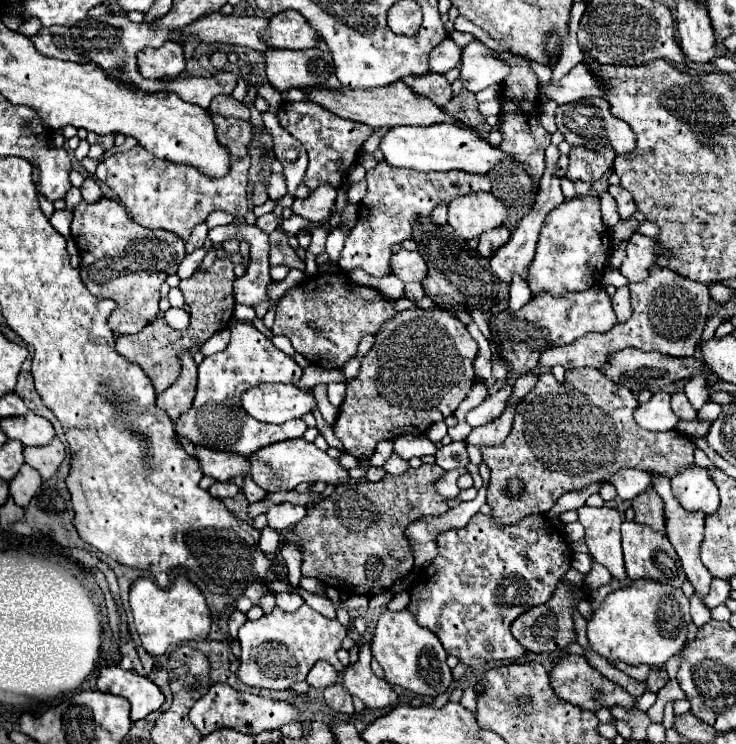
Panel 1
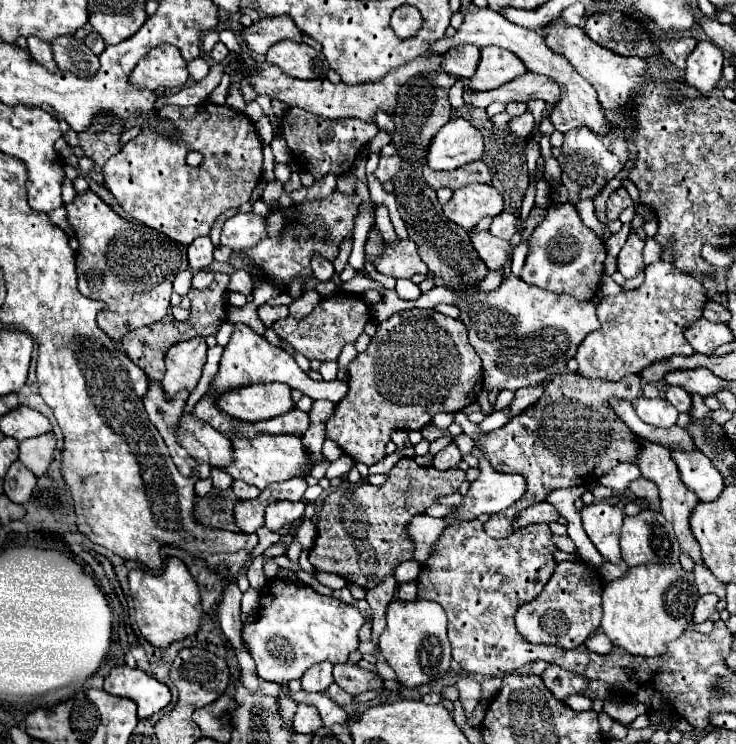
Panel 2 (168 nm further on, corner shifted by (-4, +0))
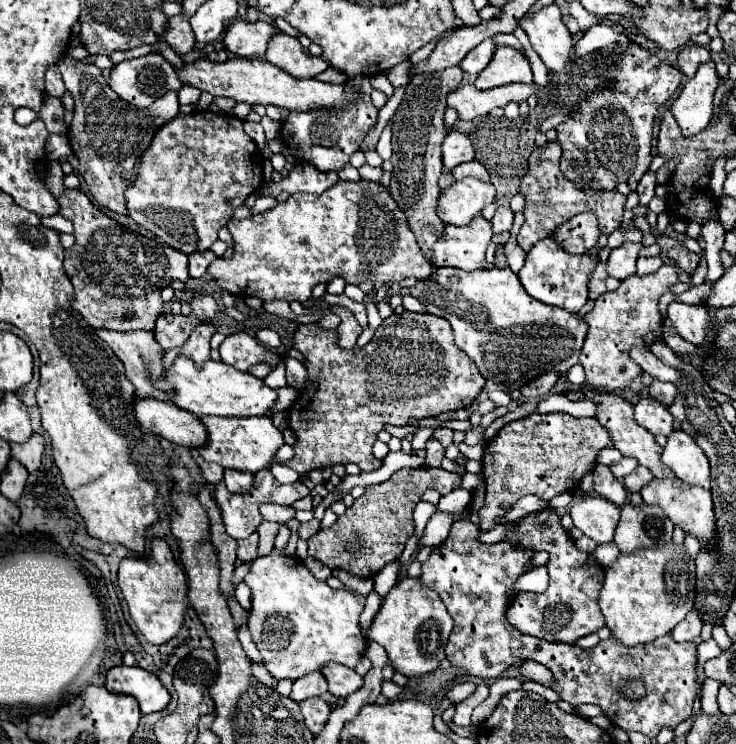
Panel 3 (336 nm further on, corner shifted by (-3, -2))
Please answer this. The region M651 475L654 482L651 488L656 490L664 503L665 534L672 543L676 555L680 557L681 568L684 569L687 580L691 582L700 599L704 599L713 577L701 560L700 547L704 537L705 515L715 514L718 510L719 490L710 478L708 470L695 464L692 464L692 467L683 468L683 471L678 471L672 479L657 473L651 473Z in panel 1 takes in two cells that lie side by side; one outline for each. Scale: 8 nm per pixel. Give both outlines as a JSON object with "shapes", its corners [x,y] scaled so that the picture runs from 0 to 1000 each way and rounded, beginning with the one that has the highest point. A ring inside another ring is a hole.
{"shapes":[[[[940,624],[912,644],[912,659],[932,685],[971,691],[978,677],[977,659],[961,630]]],[[[885,636],[885,638],[886,647],[889,648],[885,656],[891,659],[902,676],[904,718],[913,730],[918,746],[924,749],[925,763],[929,765],[933,780],[939,782],[951,805],[957,805],[962,798],[969,780],[967,772],[958,763],[951,749],[951,735],[957,722],[958,691],[952,687],[935,687],[921,675],[921,672],[918,672],[916,663],[912,659],[910,641],[893,636]]]]}

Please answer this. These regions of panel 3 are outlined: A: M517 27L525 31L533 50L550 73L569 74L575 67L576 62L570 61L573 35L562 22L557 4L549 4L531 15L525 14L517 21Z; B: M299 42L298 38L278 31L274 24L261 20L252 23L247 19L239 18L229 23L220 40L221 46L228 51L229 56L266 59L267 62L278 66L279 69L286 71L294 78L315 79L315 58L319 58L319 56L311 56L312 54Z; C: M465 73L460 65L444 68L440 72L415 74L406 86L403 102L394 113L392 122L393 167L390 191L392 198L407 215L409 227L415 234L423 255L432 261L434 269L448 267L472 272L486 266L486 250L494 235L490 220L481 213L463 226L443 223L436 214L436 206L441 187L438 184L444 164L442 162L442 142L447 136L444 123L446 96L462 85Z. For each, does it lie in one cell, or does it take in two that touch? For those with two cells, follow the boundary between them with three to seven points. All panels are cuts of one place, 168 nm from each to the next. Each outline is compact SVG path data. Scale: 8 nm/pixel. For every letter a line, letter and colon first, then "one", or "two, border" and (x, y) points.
A: one
B: two, border (277, 30), (267, 41), (264, 58)
C: two, border (445, 225), (442, 233), (432, 243), (432, 260)

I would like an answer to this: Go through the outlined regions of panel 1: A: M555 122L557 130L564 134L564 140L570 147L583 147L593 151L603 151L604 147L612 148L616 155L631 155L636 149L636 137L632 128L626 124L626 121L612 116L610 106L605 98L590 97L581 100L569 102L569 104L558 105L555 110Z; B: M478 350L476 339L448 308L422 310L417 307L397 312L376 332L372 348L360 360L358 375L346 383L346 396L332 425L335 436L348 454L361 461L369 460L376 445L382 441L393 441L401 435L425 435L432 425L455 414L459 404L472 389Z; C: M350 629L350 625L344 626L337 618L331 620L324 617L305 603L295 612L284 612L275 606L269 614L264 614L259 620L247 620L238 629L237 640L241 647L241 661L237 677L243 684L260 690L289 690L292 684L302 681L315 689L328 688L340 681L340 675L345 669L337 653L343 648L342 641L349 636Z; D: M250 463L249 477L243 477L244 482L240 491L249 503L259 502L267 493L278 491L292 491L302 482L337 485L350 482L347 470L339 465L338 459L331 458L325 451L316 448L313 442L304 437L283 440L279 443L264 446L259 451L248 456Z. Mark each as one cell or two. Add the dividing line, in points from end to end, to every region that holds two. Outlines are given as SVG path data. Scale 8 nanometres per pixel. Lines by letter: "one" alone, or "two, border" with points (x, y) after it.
A: one
B: one
C: two, border (339, 675), (327, 661), (319, 660), (307, 672), (305, 680)
D: two, border (248, 477), (258, 485), (267, 492)

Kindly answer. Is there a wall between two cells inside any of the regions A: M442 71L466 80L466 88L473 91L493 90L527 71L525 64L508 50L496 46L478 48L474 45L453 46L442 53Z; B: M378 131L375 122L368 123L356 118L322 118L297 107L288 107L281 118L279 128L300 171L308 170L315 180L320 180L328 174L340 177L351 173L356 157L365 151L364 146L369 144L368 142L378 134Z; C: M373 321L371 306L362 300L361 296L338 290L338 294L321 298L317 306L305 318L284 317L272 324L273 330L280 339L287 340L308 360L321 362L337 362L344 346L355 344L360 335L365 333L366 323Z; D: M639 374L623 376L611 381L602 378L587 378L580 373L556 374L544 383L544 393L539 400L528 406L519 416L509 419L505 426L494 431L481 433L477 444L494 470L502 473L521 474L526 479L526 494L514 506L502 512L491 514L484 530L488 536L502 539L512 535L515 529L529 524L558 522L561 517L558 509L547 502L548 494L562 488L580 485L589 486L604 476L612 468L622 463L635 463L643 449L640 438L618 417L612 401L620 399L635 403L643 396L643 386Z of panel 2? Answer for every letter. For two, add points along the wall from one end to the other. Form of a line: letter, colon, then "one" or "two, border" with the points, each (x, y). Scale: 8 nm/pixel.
A: two, border (479, 48), (477, 65), (473, 73), (466, 80)
B: one
C: one
D: two, border (546, 501), (540, 501), (526, 507), (515, 518), (513, 522), (515, 528)

